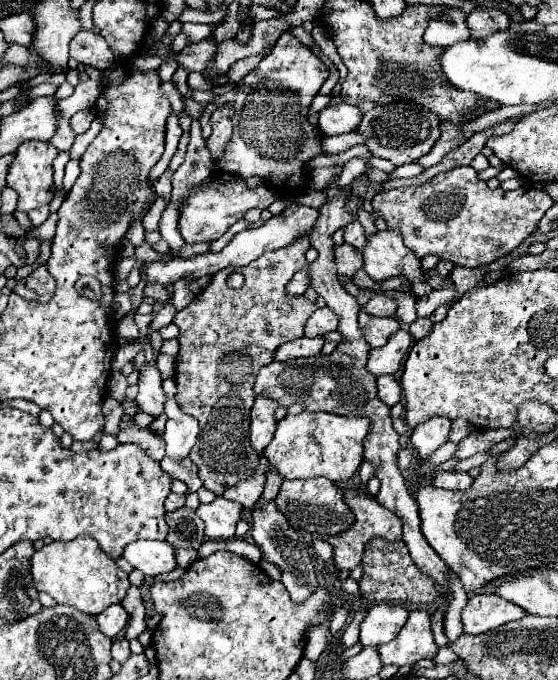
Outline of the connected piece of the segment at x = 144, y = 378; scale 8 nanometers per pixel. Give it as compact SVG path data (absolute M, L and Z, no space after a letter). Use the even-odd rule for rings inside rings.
M143 364L141 376L139 376L139 394L137 394L137 406L141 412L147 412L151 416L161 416L163 414L163 400L167 398L163 388L161 388L161 376L159 370L153 364Z

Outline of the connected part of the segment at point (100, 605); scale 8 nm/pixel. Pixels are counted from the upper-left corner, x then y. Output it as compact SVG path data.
M85 534L71 542L45 544L31 558L31 574L39 592L47 592L57 604L69 604L93 616L103 612L107 606L121 602L129 588L127 572L123 572L115 560L99 548L95 538Z

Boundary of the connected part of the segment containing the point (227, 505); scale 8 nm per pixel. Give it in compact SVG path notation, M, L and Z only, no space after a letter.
M217 496L211 504L199 504L197 516L205 522L205 536L209 540L235 538L235 524L239 522L241 506Z

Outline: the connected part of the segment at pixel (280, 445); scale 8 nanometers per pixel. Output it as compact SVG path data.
M329 412L287 414L277 422L275 438L263 450L263 456L283 478L313 478L323 476L335 484L349 480L363 462L363 438L367 436L367 418L347 418Z

